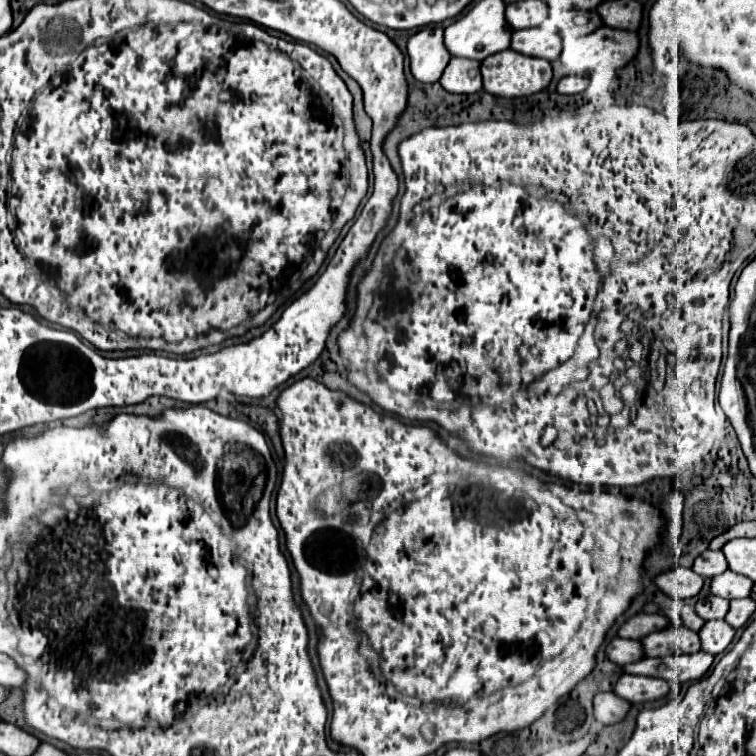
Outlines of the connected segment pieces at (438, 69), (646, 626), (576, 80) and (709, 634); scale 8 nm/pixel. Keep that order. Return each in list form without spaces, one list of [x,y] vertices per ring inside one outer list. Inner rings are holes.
[[[427,26],[407,42],[411,72],[419,82],[437,82],[451,58],[443,44],[443,28]]]
[[[637,614],[633,616],[631,620],[627,620],[621,630],[619,630],[619,636],[621,638],[633,638],[633,640],[643,640],[645,636],[649,636],[651,632],[657,632],[657,630],[663,630],[663,628],[669,628],[673,626],[669,616],[665,614]]]
[[[565,76],[561,78],[561,82],[557,84],[557,92],[559,94],[579,94],[589,86],[589,80],[583,76]]]
[[[709,620],[699,630],[699,638],[703,642],[703,652],[721,654],[733,640],[735,630],[725,620]]]

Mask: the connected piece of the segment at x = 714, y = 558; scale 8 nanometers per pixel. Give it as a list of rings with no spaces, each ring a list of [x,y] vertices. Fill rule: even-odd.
[[[707,550],[703,552],[697,560],[695,560],[695,566],[693,570],[697,574],[701,574],[703,578],[715,578],[717,574],[723,574],[727,570],[727,560],[725,560],[725,554],[723,552],[713,552],[713,550]]]

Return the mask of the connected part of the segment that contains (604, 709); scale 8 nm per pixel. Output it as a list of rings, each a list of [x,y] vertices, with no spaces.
[[[601,692],[595,696],[593,706],[595,706],[595,720],[599,724],[617,724],[627,716],[631,702],[619,698],[615,692]]]

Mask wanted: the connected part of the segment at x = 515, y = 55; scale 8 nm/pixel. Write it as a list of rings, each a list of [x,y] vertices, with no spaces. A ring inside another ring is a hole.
[[[503,50],[481,62],[483,90],[501,98],[521,98],[545,90],[551,82],[551,64],[543,58],[531,58],[515,50]]]

